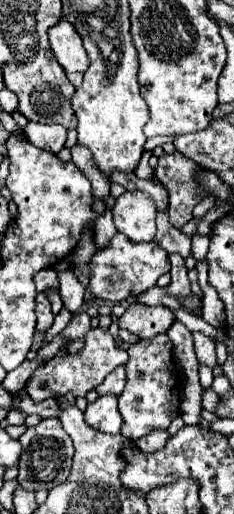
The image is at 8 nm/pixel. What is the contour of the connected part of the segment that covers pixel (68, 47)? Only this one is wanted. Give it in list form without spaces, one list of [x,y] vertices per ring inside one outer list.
[[[66,19],[54,25],[48,31],[48,35],[50,35],[52,53],[66,73],[74,73],[74,71],[84,73],[88,69],[90,59],[82,47],[82,39]]]

